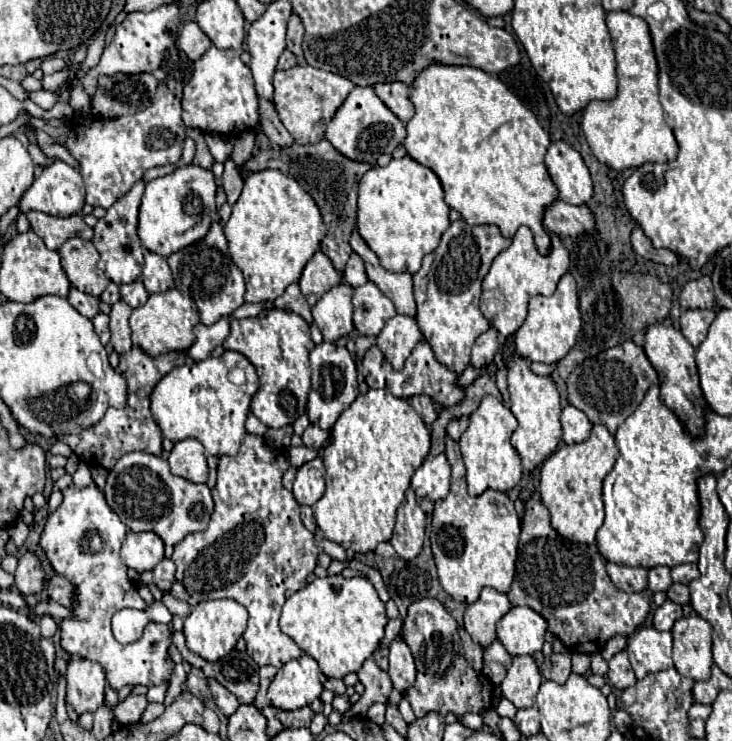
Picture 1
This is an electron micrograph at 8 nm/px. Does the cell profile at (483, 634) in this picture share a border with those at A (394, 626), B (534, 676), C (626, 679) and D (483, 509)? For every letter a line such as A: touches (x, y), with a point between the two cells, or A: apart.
A: apart
B: apart
C: apart
D: touches (483, 589)

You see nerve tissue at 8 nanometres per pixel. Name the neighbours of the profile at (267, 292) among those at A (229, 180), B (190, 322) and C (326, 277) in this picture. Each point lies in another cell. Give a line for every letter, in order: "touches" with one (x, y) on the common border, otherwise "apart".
A: touches (240, 193)
B: apart
C: touches (306, 263)

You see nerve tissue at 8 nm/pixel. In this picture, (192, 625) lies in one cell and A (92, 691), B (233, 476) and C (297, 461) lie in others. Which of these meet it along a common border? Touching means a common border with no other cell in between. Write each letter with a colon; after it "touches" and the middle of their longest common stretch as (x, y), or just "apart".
A: apart
B: touches (234, 601)
C: apart

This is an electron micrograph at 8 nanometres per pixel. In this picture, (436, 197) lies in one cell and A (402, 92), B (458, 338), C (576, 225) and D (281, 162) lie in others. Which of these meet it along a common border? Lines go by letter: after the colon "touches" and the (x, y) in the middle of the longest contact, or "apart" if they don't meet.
A: apart
B: touches (434, 248)
C: apart
D: touches (358, 194)

